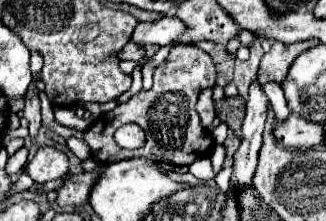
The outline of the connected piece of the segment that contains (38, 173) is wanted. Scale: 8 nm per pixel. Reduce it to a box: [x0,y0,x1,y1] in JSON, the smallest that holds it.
[25,146,69,182]

